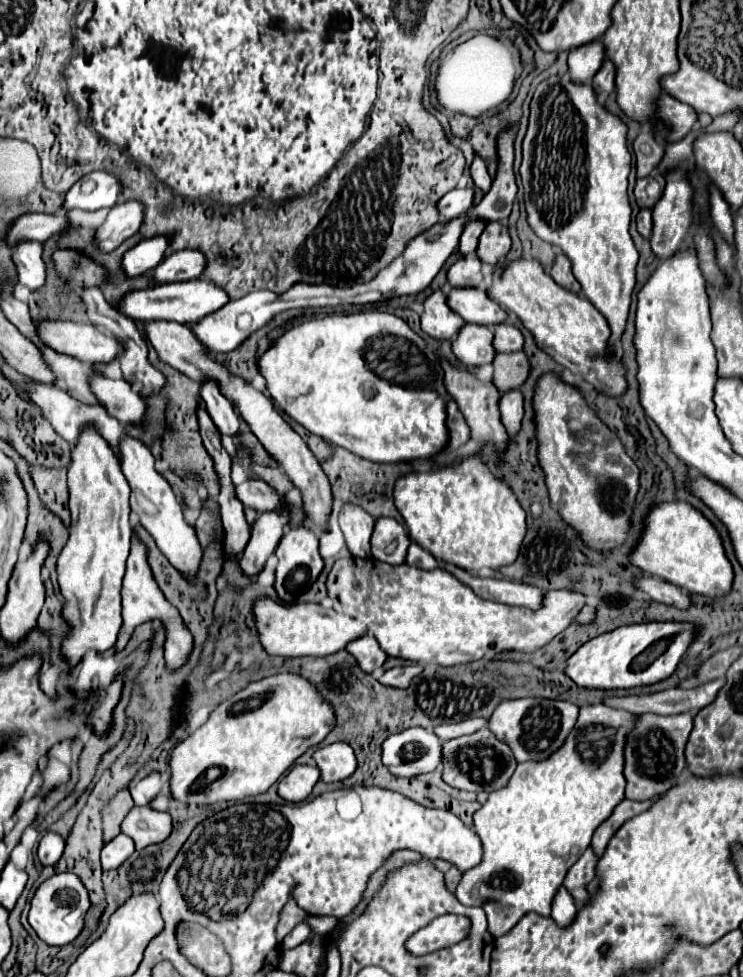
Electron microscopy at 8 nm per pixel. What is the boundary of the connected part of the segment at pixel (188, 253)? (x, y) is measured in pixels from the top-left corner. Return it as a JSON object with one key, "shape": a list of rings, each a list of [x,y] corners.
{"shape":[[[180,250],[168,254],[158,268],[154,268],[152,280],[156,284],[166,282],[182,282],[182,280],[194,280],[204,270],[204,256],[198,250]]]}

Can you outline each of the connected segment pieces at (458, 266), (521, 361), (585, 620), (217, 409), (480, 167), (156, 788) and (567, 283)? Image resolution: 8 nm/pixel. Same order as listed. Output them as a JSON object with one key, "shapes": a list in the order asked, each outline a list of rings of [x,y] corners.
{"shapes":[[[[464,256],[448,270],[448,282],[456,288],[474,286],[478,288],[482,282],[482,262],[478,256]]],[[[510,352],[510,354],[496,354],[494,356],[494,374],[492,374],[492,384],[500,392],[520,388],[520,384],[528,376],[528,358],[524,352]]],[[[584,606],[580,612],[578,612],[578,616],[574,618],[574,622],[578,622],[580,626],[586,626],[586,624],[592,624],[592,620],[596,618],[596,608],[594,606]]],[[[204,380],[204,384],[200,384],[200,398],[204,400],[206,410],[214,420],[214,424],[218,426],[220,434],[234,436],[240,428],[240,418],[234,412],[232,402],[220,392],[216,380]]],[[[474,158],[472,166],[470,166],[470,178],[474,182],[476,188],[480,188],[482,192],[488,192],[490,190],[490,184],[492,184],[492,178],[488,176],[488,170],[486,170],[486,164],[482,158]]],[[[150,774],[144,780],[136,782],[134,786],[130,786],[130,794],[134,798],[136,806],[148,806],[160,792],[162,782],[160,782],[160,774]]],[[[558,254],[558,256],[556,256],[556,262],[554,262],[554,266],[552,266],[550,276],[552,276],[552,278],[556,280],[556,284],[560,284],[562,288],[574,290],[576,294],[580,294],[580,284],[578,284],[578,280],[576,280],[574,274],[572,274],[572,264],[570,264],[570,260],[568,260],[564,254]]]]}

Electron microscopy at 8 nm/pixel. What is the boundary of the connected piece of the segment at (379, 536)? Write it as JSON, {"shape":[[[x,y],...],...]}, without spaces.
{"shape":[[[392,518],[376,520],[372,534],[372,556],[380,562],[388,562],[392,566],[404,564],[404,556],[408,552],[410,538],[404,532],[404,526]]]}

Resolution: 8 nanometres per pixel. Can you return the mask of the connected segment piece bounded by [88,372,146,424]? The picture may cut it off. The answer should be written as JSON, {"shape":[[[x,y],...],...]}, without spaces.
{"shape":[[[92,372],[88,376],[92,394],[98,396],[98,402],[106,408],[110,416],[124,424],[140,424],[144,418],[144,402],[138,394],[130,390],[126,380],[112,380],[104,374]]]}

